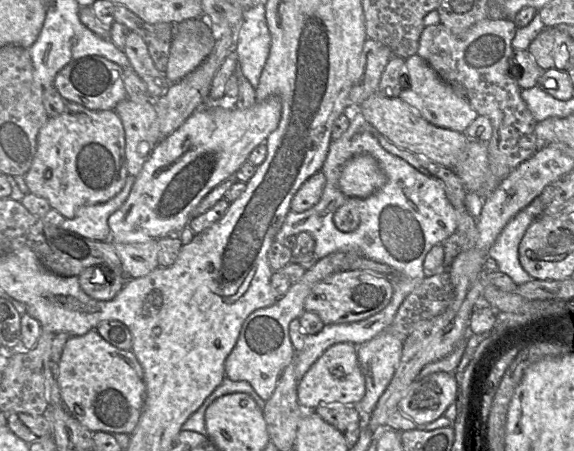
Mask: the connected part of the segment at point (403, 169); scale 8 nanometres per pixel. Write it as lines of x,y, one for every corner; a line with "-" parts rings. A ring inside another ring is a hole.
346,107
343,114
350,124
339,139
330,143
321,169
326,183
320,200
304,212
289,211
275,235
275,241
282,244
288,236
308,232
315,241
313,254
317,260
335,252
359,252
362,256
392,267
401,278
406,276
417,279
414,290
426,277
423,262
427,253
433,246
442,244
455,233
455,210
439,179
421,173
403,159
383,149
377,139
378,132
366,121
360,110
351,111
350,107
-
361,154
369,154
376,159
386,175
386,183
376,193
361,199
360,223
357,229
343,232
333,222
335,211
349,198
340,190
339,178
344,165

